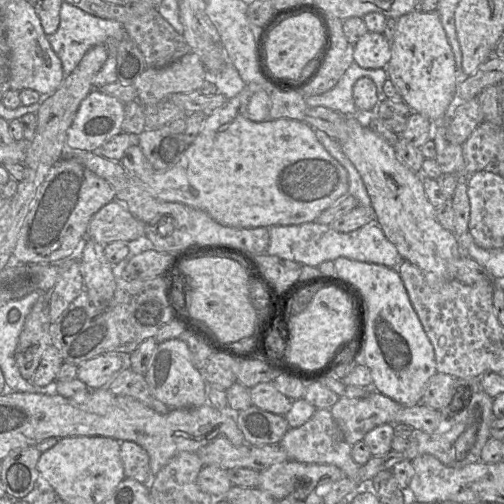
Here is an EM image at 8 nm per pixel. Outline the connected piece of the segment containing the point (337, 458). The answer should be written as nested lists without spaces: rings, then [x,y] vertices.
[[[316,409],[312,417],[302,426],[290,428],[279,445],[286,451],[291,460],[302,463],[334,465],[343,472],[345,477],[356,476],[360,469],[360,465],[352,458],[352,446],[346,442],[330,409]]]

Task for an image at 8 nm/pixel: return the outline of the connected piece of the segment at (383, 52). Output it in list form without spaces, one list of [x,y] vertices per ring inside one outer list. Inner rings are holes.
[[[368,31],[354,45],[353,57],[364,69],[386,69],[391,59],[391,43],[383,33]]]

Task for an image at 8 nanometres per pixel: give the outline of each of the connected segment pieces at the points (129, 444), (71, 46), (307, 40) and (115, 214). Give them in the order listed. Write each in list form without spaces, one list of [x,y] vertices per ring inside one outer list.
[[[132,441],[120,442],[120,457],[125,478],[132,478],[146,485],[151,483],[150,460],[145,449]]]
[[[65,1],[61,5],[59,17],[58,29],[55,33],[48,35],[47,39],[61,60],[65,76],[74,71],[88,50],[96,45],[105,44],[108,48],[108,58],[93,79],[93,87],[99,89],[106,84],[118,81],[116,73],[117,44],[127,34],[121,23],[93,16]]]
[[[303,13],[278,23],[265,37],[263,51],[267,70],[273,76],[298,77],[307,61],[318,51],[323,42],[323,30],[318,19]]]
[[[115,199],[92,217],[86,239],[107,245],[115,241],[136,240],[142,236],[145,236],[144,224]]]

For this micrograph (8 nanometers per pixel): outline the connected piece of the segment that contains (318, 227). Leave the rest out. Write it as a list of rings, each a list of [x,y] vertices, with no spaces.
[[[317,222],[271,226],[269,227],[269,237],[269,245],[265,251],[267,255],[313,267],[318,267],[324,261],[334,262],[339,257],[380,264],[389,268],[396,268],[404,261],[377,223],[367,224],[348,233],[338,232],[330,225]]]

